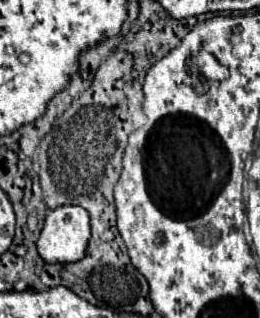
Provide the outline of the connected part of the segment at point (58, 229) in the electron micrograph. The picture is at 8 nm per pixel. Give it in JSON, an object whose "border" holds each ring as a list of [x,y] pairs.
{"border":[[[76,204],[58,206],[48,212],[38,238],[40,256],[54,264],[76,262],[86,252],[90,238],[90,214]]]}

